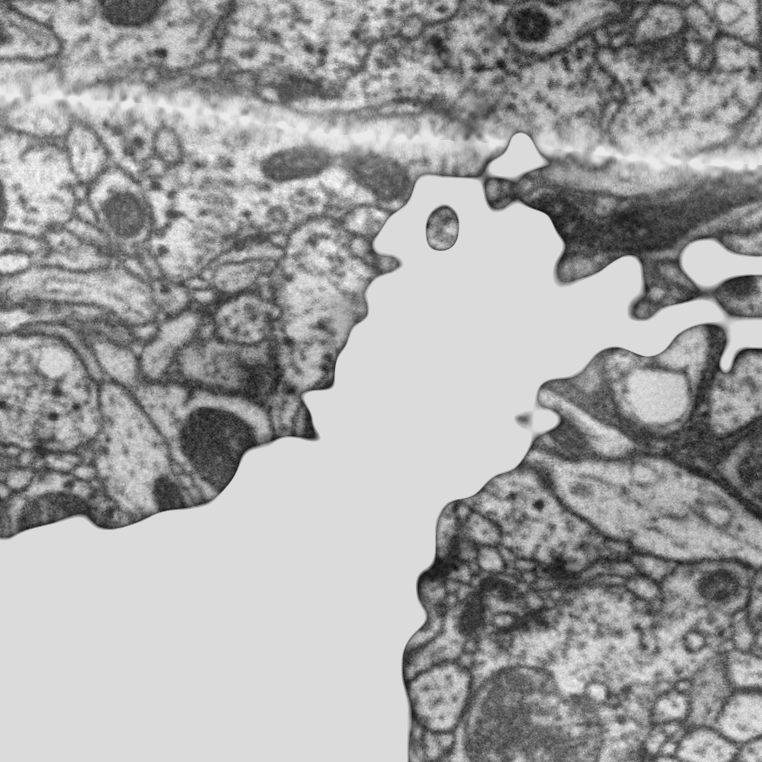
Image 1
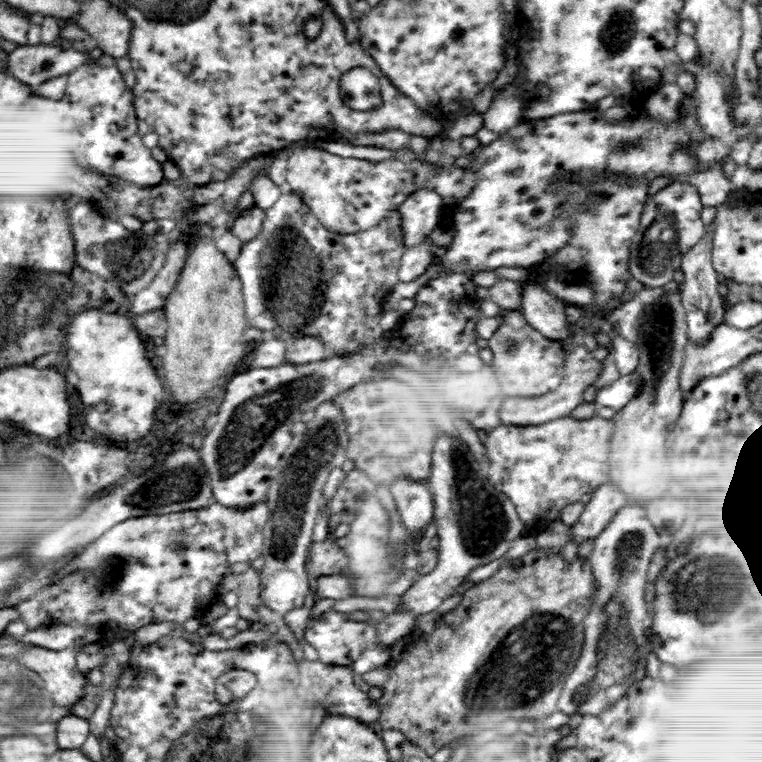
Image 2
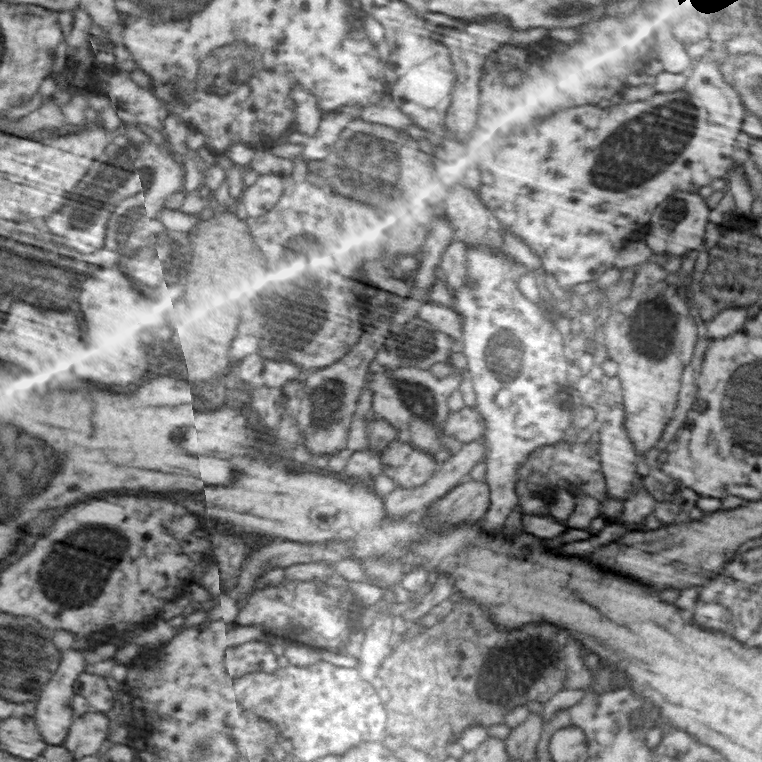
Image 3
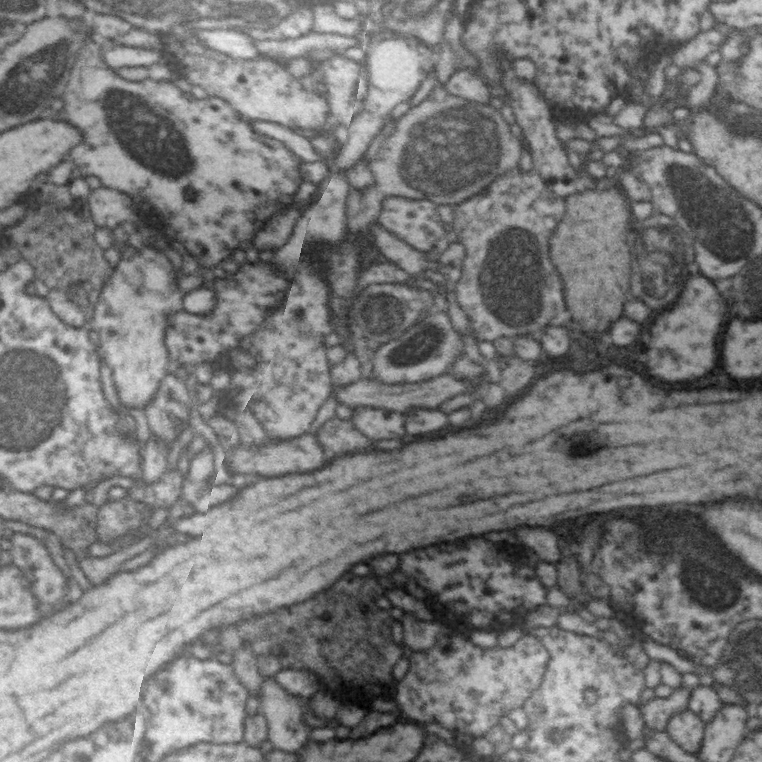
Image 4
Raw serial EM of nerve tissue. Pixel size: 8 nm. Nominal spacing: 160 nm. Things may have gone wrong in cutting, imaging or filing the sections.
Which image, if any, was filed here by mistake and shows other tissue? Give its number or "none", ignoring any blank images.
none

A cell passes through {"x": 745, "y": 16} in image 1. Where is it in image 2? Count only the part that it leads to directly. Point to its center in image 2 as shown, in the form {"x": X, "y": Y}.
{"x": 12, "y": 26}

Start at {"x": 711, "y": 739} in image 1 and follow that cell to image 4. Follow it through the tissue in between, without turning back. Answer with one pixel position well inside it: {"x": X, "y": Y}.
{"x": 687, "y": 730}

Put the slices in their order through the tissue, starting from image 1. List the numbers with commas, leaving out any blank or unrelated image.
1, 2, 3, 4

